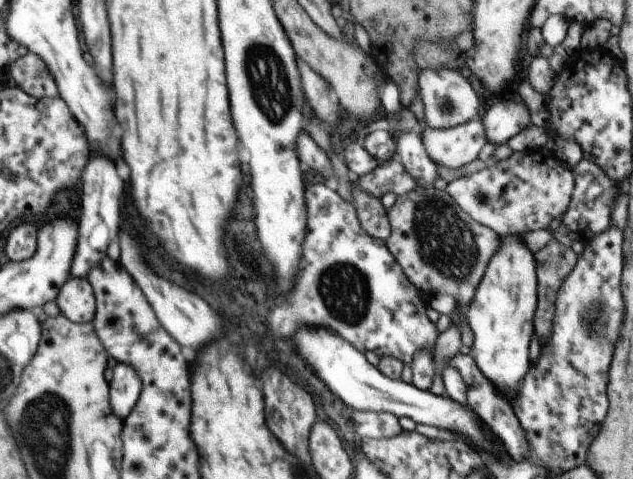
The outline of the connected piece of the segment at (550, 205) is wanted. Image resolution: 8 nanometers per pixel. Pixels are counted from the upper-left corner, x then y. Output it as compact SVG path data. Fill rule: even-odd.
M512 153L496 165L448 183L446 193L472 219L496 231L500 237L524 235L530 231L546 231L548 223L568 211L574 191L572 171L564 165L558 153Z

